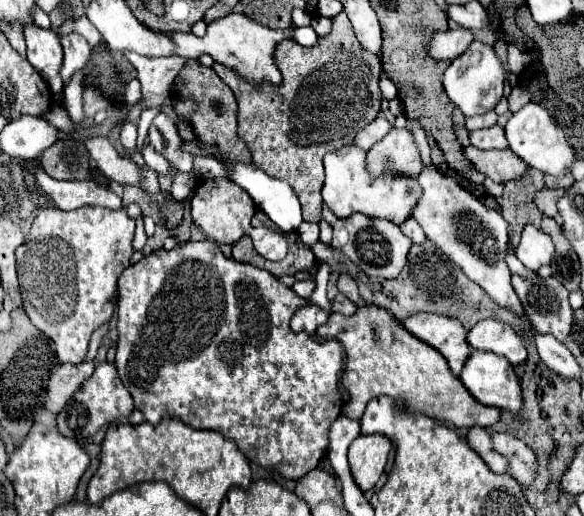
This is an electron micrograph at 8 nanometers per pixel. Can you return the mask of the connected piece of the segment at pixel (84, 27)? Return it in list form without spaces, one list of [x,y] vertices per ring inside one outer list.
[[[83,17],[83,19],[67,19],[65,23],[71,25],[71,31],[69,31],[69,33],[79,33],[79,35],[83,35],[83,37],[89,41],[91,47],[95,47],[95,45],[101,41],[99,31],[97,31],[85,17]]]

